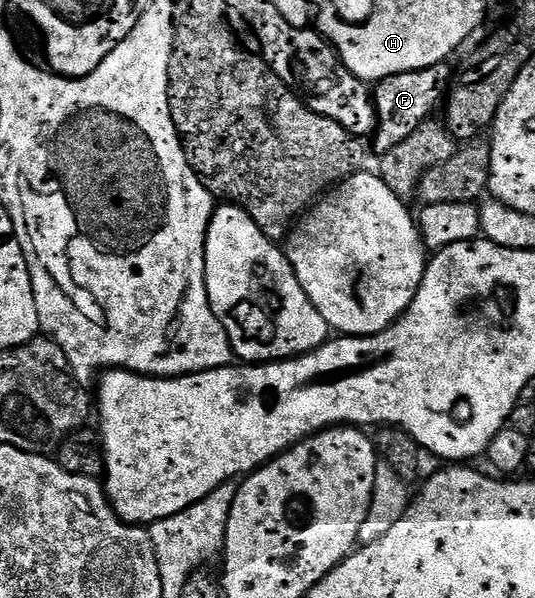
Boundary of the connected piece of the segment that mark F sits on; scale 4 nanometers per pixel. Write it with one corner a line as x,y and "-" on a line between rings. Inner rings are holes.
441,62
435,66
429,66
423,70
412,72
400,72
396,76
388,76
373,87
374,111
378,114
378,129
372,135
372,146
379,150
383,156
389,155
396,144
408,140
412,132
420,128
422,122
431,117
434,109
439,109
444,95
452,85
452,74
450,78
449,65

